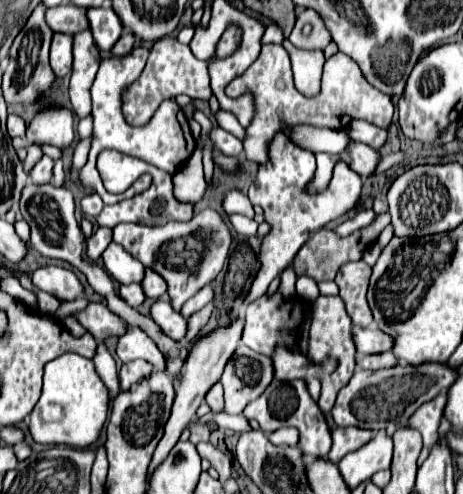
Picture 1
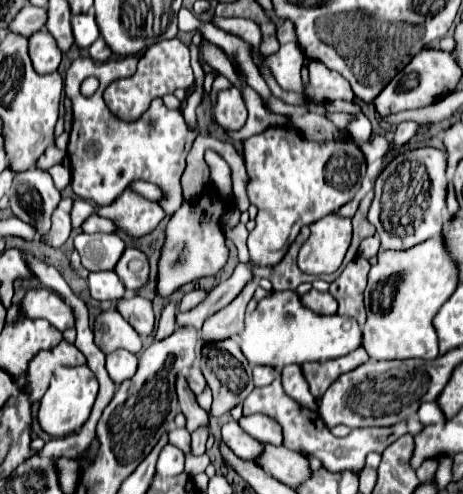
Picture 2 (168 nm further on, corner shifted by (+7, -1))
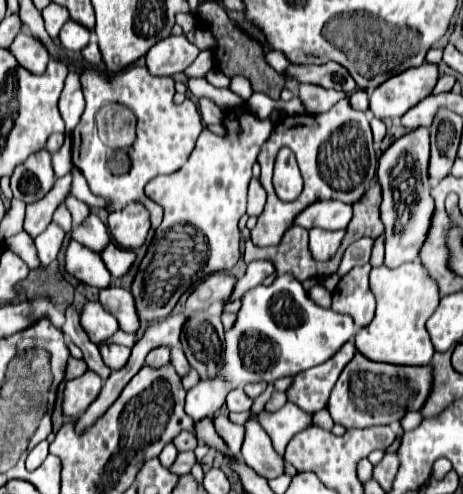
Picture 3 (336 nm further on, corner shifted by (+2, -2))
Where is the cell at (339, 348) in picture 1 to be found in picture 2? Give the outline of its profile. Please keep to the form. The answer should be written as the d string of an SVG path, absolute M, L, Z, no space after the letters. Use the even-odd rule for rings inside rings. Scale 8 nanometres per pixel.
M311 288L305 296L301 296L301 304L315 314L337 314L337 300L329 292L317 292Z

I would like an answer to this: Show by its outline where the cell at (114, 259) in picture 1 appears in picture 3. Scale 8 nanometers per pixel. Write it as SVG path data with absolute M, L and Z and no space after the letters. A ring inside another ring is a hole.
M90 211L90 215L76 229L72 229L70 235L72 235L72 239L90 247L96 253L100 253L106 247L106 243L110 243L108 229L94 211Z

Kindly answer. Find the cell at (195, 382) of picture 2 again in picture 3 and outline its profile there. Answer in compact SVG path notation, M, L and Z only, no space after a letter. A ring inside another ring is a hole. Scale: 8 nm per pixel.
M170 347L170 365L178 371L178 375L186 375L190 365L184 357L184 351L180 347Z

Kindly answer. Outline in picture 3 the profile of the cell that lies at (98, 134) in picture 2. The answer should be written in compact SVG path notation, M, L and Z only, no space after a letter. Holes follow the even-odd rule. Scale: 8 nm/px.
M138 65L128 67L118 75L112 75L110 81L104 79L96 69L90 71L90 67L88 67L80 75L80 81L82 81L84 97L86 97L86 111L74 133L74 141L76 141L76 147L72 151L74 167L78 167L84 173L88 187L94 195L110 201L106 207L108 213L120 211L120 207L126 207L130 203L142 203L150 213L152 229L156 229L162 223L164 211L162 211L162 207L158 207L158 203L154 203L152 199L146 197L144 185L158 175L178 171L186 163L186 159L190 157L190 153L196 145L196 139L202 131L202 117L198 113L198 107L190 99L186 99L182 105L176 105L172 99L174 97L174 81L170 77L150 75L146 67L138 67ZM106 103L124 103L126 107L130 107L134 111L134 115L138 119L138 137L136 137L134 145L128 147L130 167L128 167L128 171L122 171L122 173L116 173L114 167L108 167L108 153L106 153L104 145L100 143L100 139L96 137L94 115Z

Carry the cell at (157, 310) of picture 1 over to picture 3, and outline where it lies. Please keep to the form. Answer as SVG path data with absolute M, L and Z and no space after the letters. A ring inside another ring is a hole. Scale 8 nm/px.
M106 287L106 289L100 289L98 299L100 299L102 307L106 307L106 311L110 311L118 319L118 325L124 333L138 331L140 321L138 321L136 309L134 309L134 297L128 289Z

